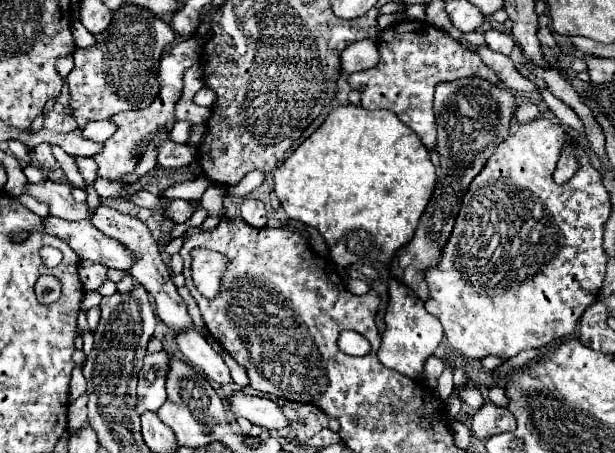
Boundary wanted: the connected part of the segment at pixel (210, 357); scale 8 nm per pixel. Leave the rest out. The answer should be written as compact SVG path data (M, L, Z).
M186 331L184 335L178 335L176 341L190 365L202 369L218 385L232 383L232 377L230 377L230 371L228 371L224 359L208 345L208 341L202 335L198 335L194 331Z

